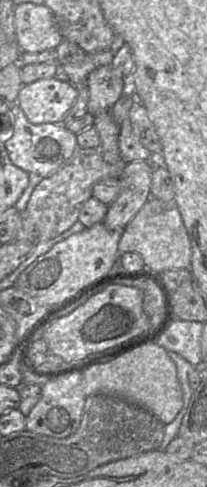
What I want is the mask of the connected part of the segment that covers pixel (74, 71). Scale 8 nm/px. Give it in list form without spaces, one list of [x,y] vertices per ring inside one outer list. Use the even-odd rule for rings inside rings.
[[[115,34],[115,39],[110,49],[87,54],[79,63],[63,65],[64,72],[68,75],[70,83],[75,86],[86,86],[88,75],[96,68],[111,65],[116,52],[125,44],[123,39]]]

